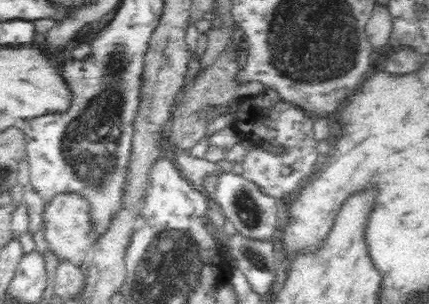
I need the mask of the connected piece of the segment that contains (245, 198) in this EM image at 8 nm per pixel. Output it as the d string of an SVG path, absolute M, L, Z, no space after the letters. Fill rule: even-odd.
M220 172L216 186L213 188L216 200L223 215L235 226L236 233L254 240L271 240L281 227L278 217L278 201L260 191L254 183L244 179L240 174Z

